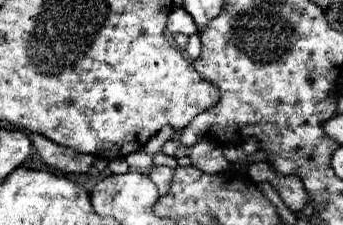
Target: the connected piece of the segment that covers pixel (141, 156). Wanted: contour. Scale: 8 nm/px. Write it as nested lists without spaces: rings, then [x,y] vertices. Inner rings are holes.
[[[138,149],[130,155],[126,155],[126,163],[132,167],[132,169],[146,169],[152,165],[152,155],[148,155],[144,149]]]

